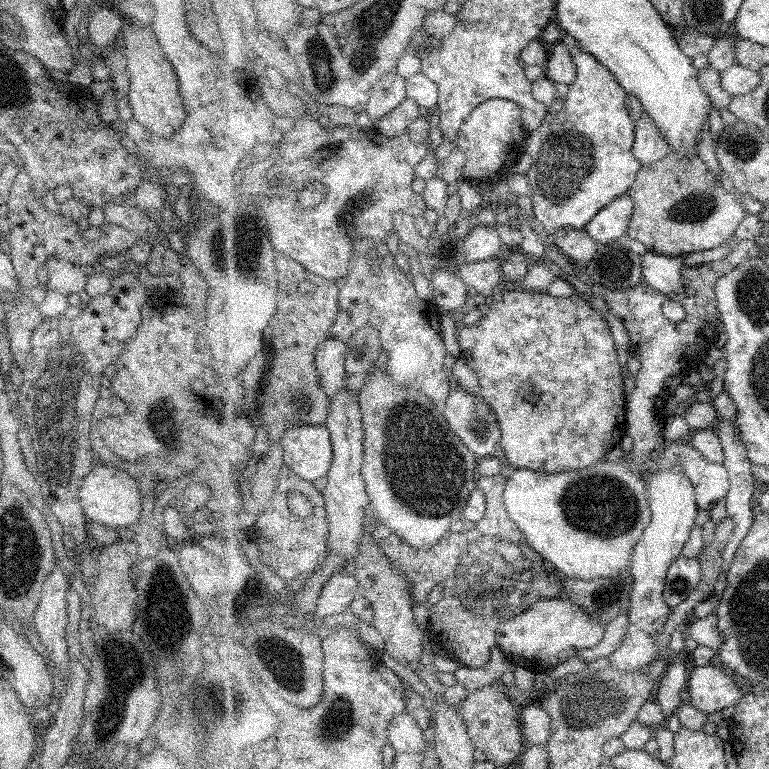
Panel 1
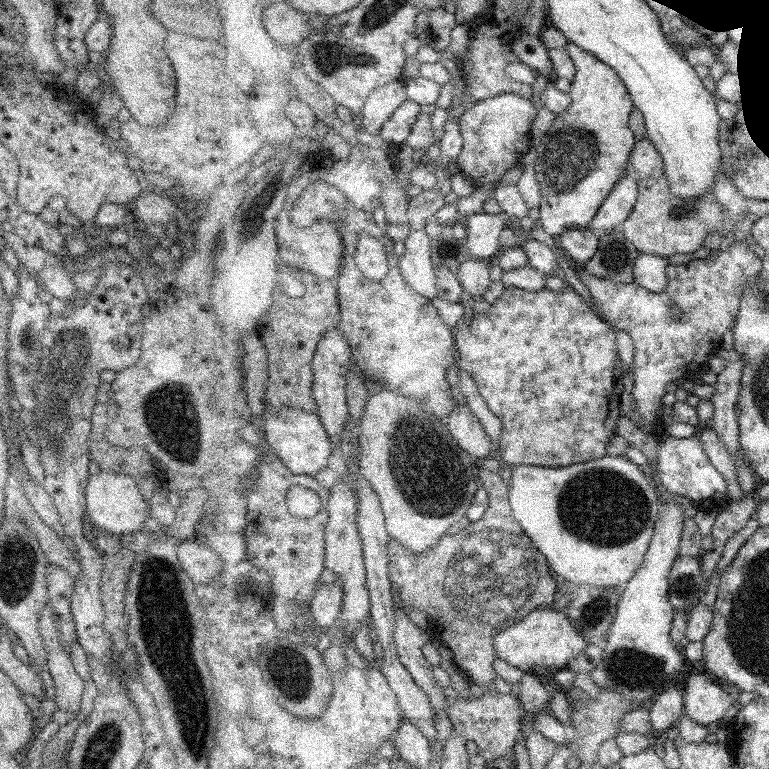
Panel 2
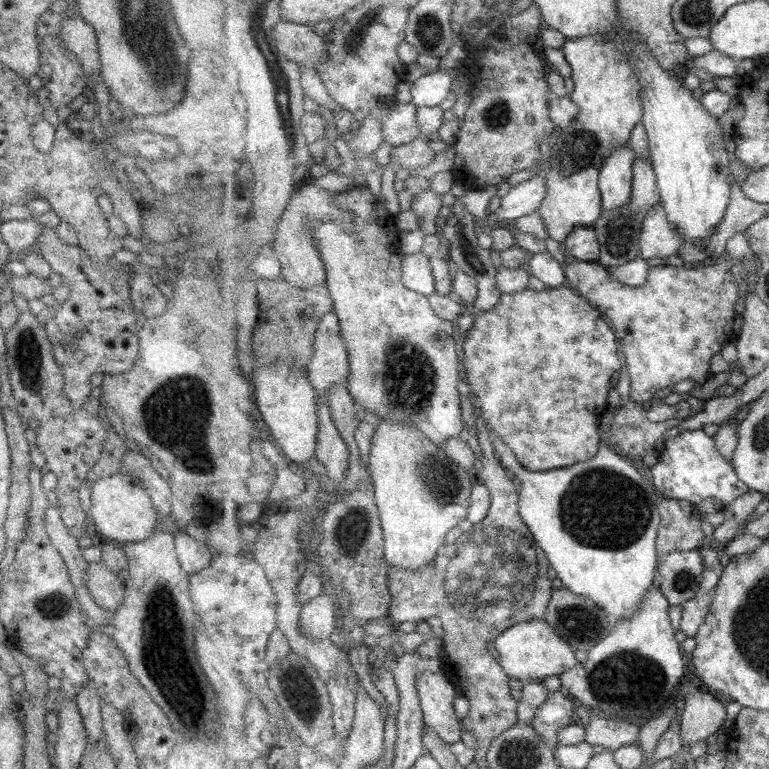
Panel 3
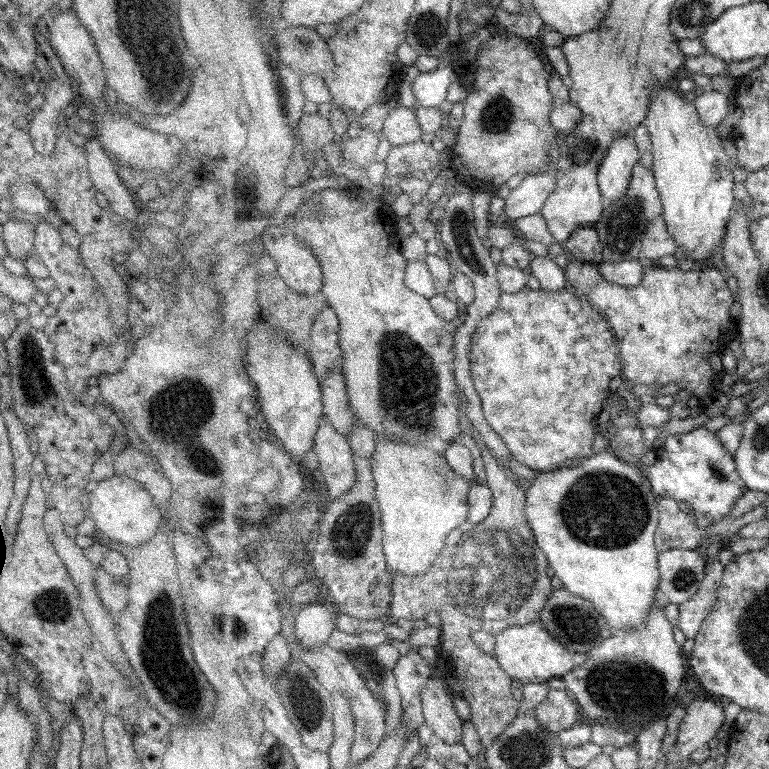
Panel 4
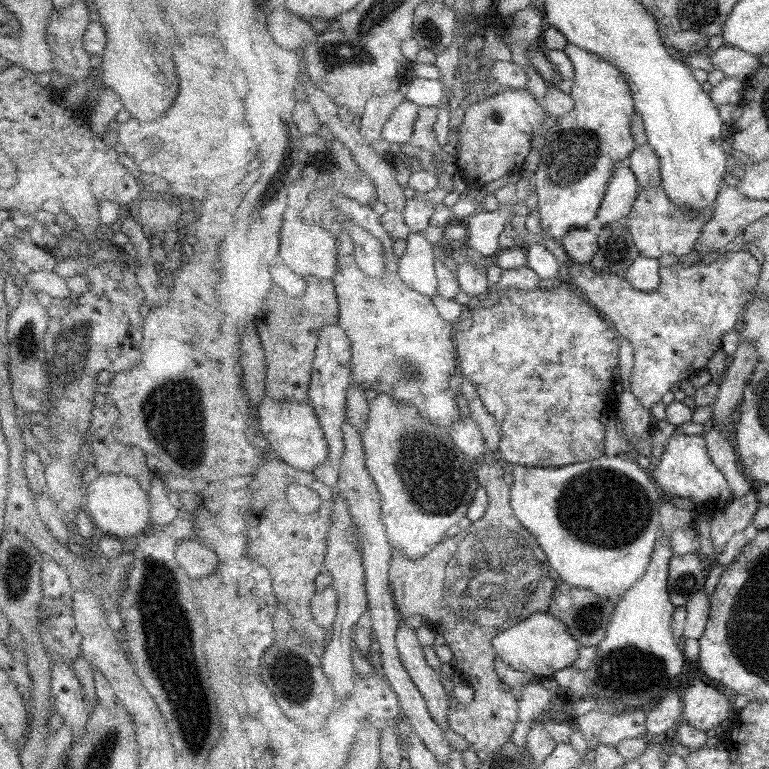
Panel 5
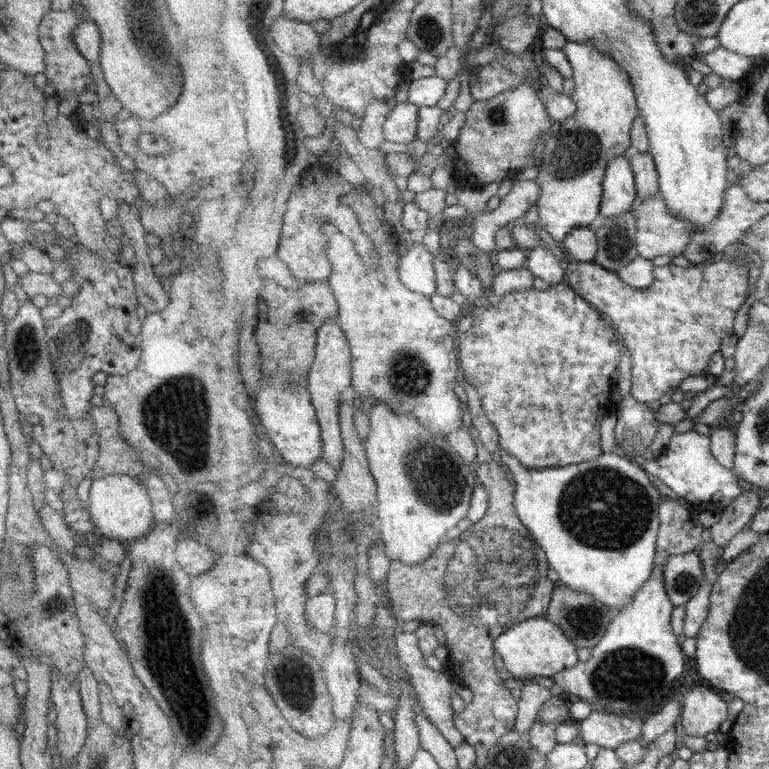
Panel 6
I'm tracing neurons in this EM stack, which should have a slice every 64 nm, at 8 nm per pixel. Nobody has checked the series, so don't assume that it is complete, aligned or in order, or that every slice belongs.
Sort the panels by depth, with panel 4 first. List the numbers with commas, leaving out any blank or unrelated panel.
4, 3, 6, 5, 2, 1

